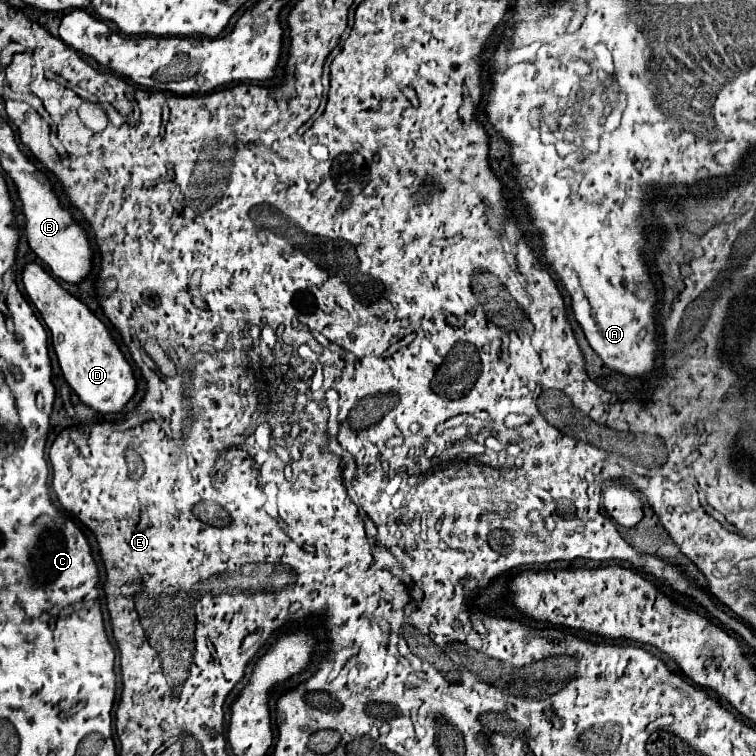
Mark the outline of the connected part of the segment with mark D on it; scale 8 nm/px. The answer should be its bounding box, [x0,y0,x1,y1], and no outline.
[23,263,137,415]

